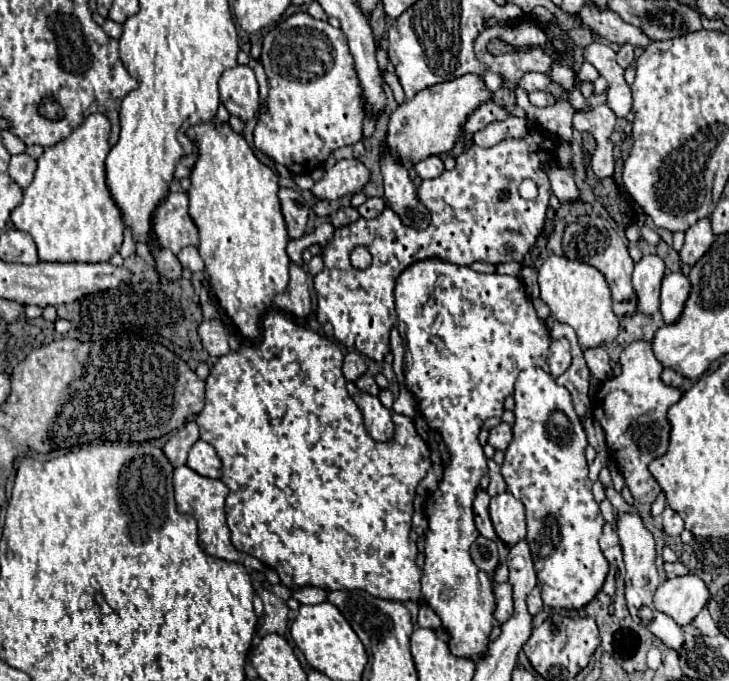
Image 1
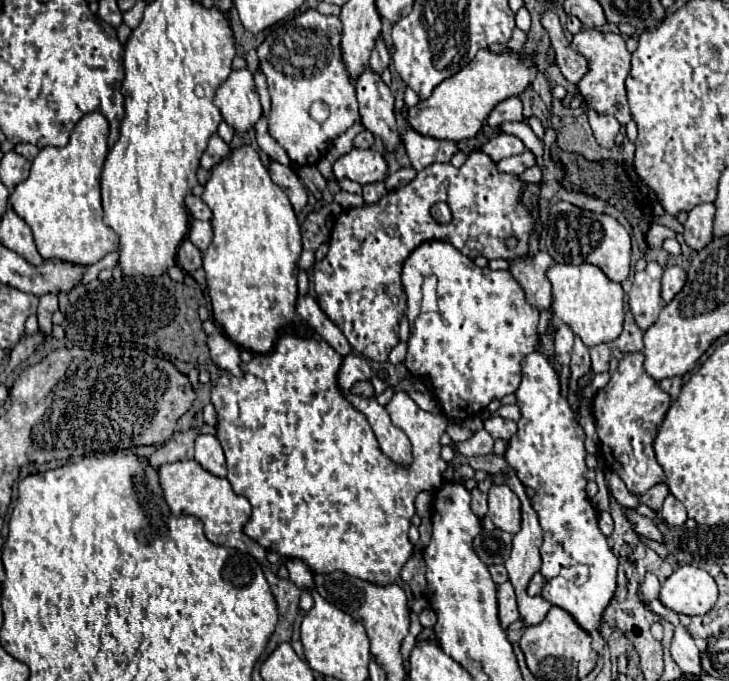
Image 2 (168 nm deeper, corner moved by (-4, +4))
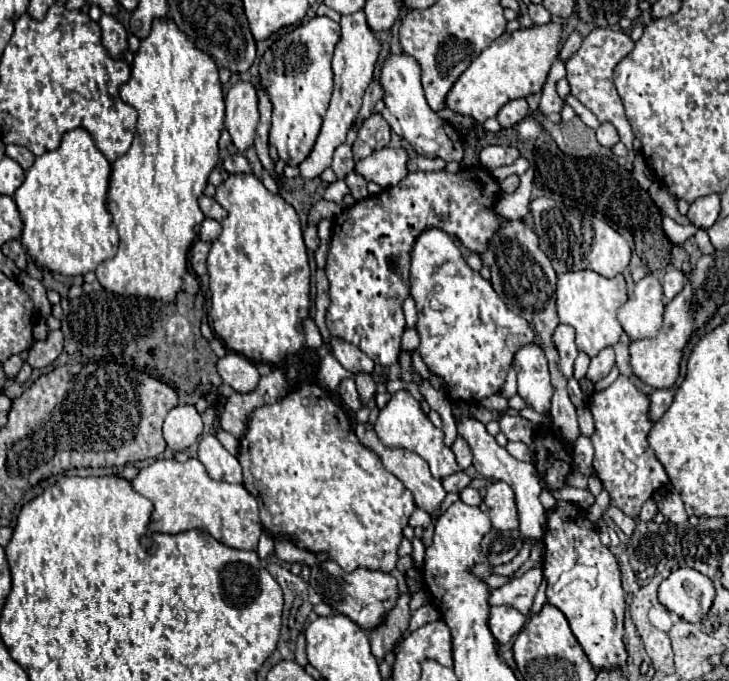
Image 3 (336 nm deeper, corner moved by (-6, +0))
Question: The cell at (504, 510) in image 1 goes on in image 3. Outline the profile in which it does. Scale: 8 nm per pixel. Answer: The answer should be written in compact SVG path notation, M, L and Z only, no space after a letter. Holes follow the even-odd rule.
M494 482L488 486L484 508L496 530L516 530L518 528L514 492L506 482Z

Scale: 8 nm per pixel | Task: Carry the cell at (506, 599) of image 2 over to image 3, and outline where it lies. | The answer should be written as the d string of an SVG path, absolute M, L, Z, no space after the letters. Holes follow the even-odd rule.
M492 606L490 608L490 630L494 634L494 638L498 640L498 644L506 644L512 640L512 636L516 636L520 632L520 628L524 626L526 616L518 610L514 610L512 606Z

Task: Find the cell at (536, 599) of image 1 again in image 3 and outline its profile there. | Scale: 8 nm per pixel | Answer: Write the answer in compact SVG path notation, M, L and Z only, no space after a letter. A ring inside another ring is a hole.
M532 568L524 576L510 580L506 586L492 590L488 602L490 602L490 606L508 604L508 606L520 610L522 614L528 614L540 582L542 582L542 568Z

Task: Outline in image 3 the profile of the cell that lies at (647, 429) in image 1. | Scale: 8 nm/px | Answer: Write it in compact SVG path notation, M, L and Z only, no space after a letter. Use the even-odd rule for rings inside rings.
M618 376L612 386L590 396L588 408L592 410L596 430L592 434L594 444L594 470L602 478L606 490L612 496L612 506L620 508L626 516L636 518L642 504L660 488L668 486L670 480L654 458L654 452L648 446L648 432L652 428L650 420L650 398L640 392L628 376Z

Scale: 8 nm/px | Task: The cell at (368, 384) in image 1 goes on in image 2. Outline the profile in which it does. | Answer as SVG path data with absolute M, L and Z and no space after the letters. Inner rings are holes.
M366 380L366 382L356 382L352 388L350 388L350 392L352 394L358 394L358 396L362 396L362 398L372 398L374 396L374 388L372 388L372 384Z

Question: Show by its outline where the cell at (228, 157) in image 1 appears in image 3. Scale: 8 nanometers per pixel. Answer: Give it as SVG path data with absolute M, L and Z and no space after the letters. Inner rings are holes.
M230 174L218 188L214 194L214 200L228 210L228 216L222 220L222 234L216 238L216 242L212 242L210 254L208 254L208 274L210 274L210 292L212 292L212 310L210 310L210 318L212 318L212 330L214 334L226 344L228 350L234 350L236 354L242 354L246 358L250 358L252 362L264 362L264 364L280 364L284 362L290 354L298 352L304 344L304 330L302 330L302 318L308 316L308 308L310 308L310 266L308 266L308 254L306 254L306 246L302 240L302 228L300 228L300 218L296 214L296 210L280 196L280 194L272 194L264 188L262 180L258 180L254 174Z

